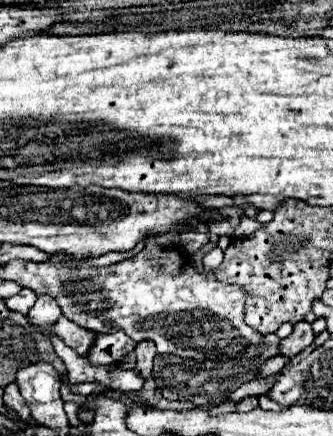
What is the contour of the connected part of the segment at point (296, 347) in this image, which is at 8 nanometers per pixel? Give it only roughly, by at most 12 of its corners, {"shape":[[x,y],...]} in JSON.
{"shape":[[300,321],[280,341],[284,357],[294,357],[312,345],[316,333]]}

